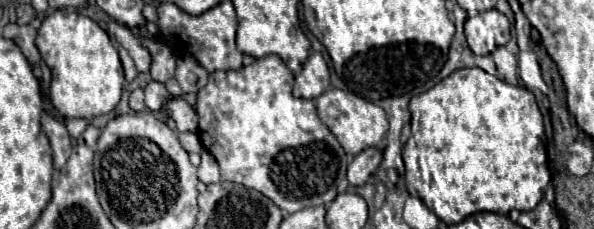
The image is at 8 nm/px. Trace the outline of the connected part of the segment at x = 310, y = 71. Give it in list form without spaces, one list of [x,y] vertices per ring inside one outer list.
[[[312,53],[302,65],[302,71],[296,75],[294,95],[304,99],[316,99],[328,87],[330,87],[328,65],[320,53]]]

